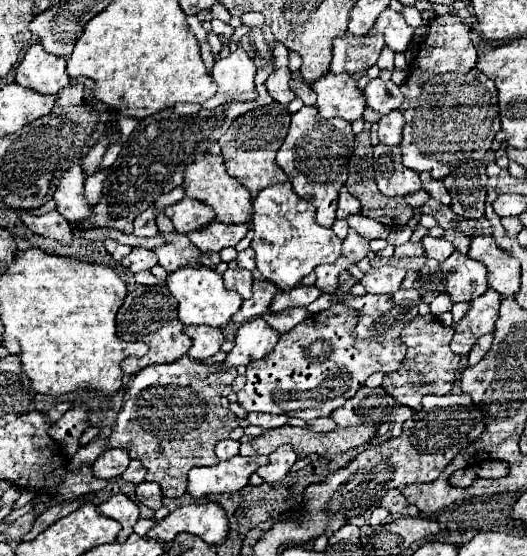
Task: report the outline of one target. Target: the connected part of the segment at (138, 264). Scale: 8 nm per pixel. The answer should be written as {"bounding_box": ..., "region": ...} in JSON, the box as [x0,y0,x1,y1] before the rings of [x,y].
{"bounding_box":[122,248,158,272],"region":[[[132,248],[132,252],[126,258],[122,258],[122,266],[128,268],[130,272],[150,270],[156,264],[158,264],[156,252],[148,250],[148,248]]]}

